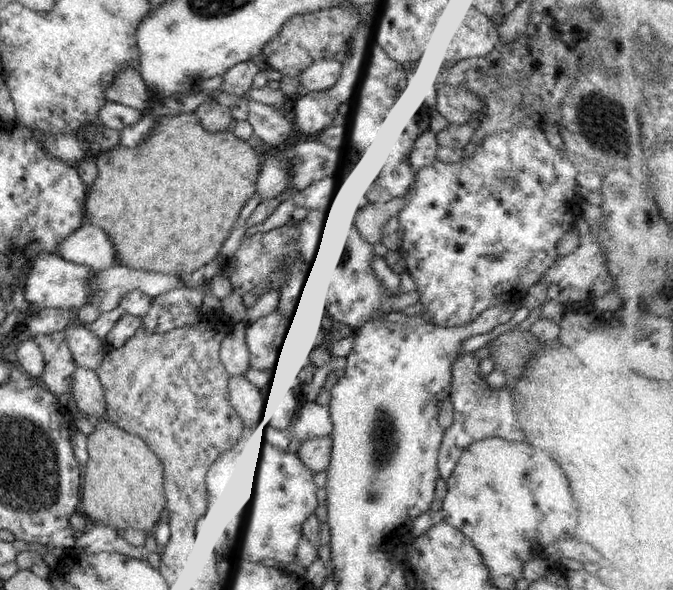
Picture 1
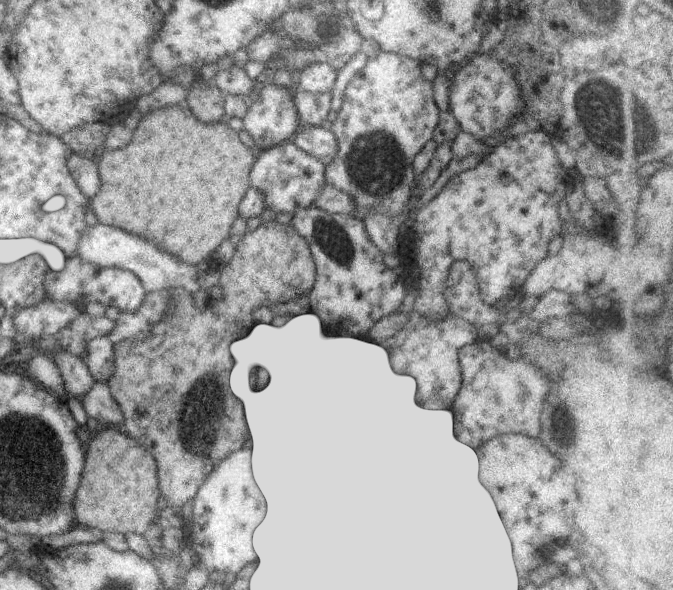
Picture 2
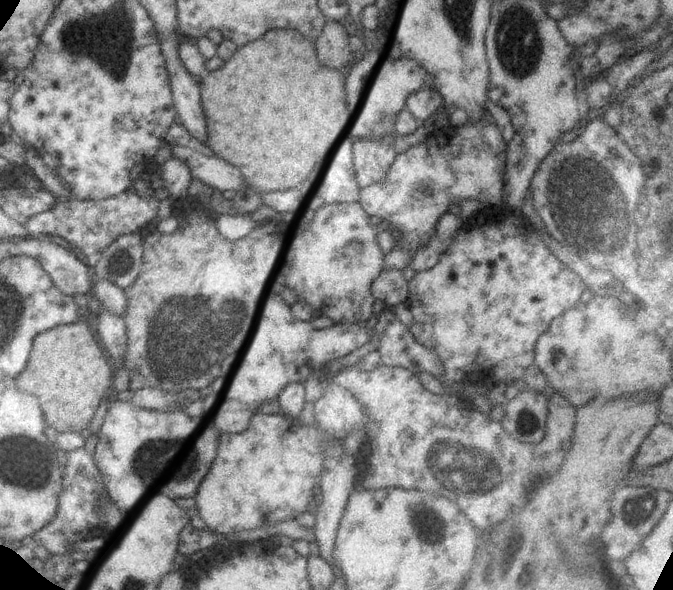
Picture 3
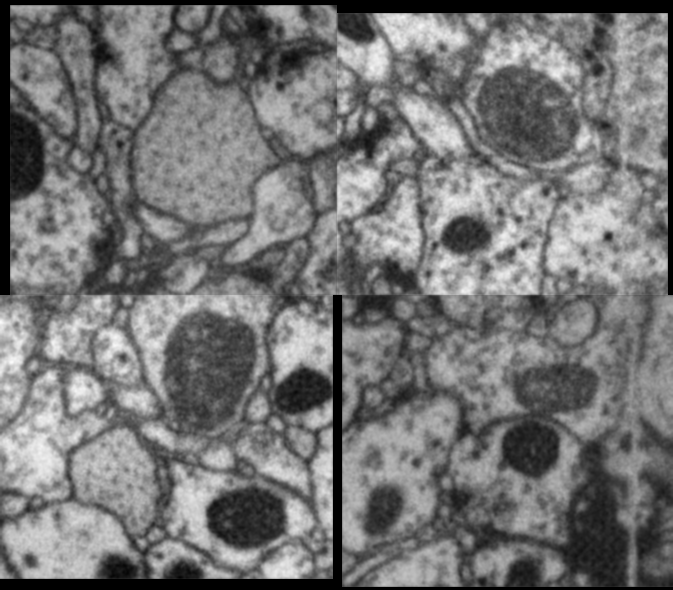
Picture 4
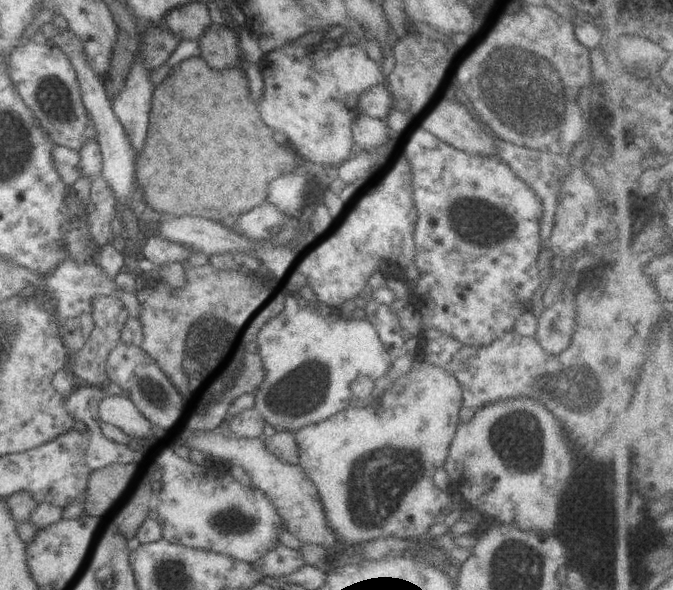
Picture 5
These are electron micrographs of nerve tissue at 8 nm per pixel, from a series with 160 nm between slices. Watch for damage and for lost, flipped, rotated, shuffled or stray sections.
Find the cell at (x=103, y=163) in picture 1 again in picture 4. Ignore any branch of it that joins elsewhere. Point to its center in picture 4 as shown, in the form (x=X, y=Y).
(x=179, y=158)

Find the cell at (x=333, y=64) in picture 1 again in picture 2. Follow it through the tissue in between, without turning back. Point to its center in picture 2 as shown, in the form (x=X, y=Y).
(x=317, y=77)

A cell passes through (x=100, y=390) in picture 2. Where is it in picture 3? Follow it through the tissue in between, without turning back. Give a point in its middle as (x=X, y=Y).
(x=111, y=329)

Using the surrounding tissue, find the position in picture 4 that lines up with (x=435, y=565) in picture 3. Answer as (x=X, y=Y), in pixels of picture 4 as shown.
(x=558, y=487)

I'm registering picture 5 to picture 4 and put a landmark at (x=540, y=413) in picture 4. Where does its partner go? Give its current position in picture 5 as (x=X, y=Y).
(x=527, y=411)

